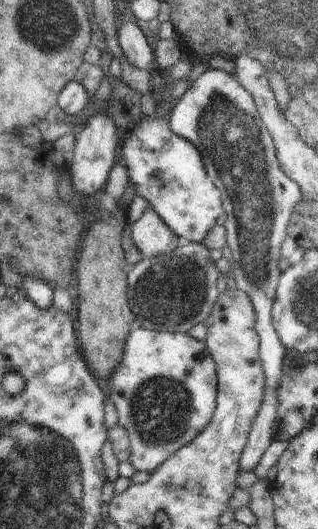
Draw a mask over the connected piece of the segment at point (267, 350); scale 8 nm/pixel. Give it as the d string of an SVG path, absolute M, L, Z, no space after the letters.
M208 68L199 79L191 86L191 89L176 104L172 115L171 127L181 136L191 140L203 152L205 163L212 180L223 190L224 208L227 219L225 221L226 245L233 251L233 267L236 286L248 293L252 304L255 305L258 317L255 328L259 333L259 355L263 361L263 371L267 375L266 396L263 406L260 407L258 419L255 420L250 434L250 441L243 451L242 461L239 463L241 472L253 472L258 466L266 449L273 443L270 427L276 418L279 405L277 390L283 375L283 359L286 356L286 348L282 344L278 333L272 326L271 308L274 293L279 276L278 262L281 256L281 244L286 240L287 226L294 208L302 200L301 188L288 178L283 171L276 154L276 148L272 146L271 129L264 124L259 115L258 105L248 89L239 83L234 74L224 69Z

